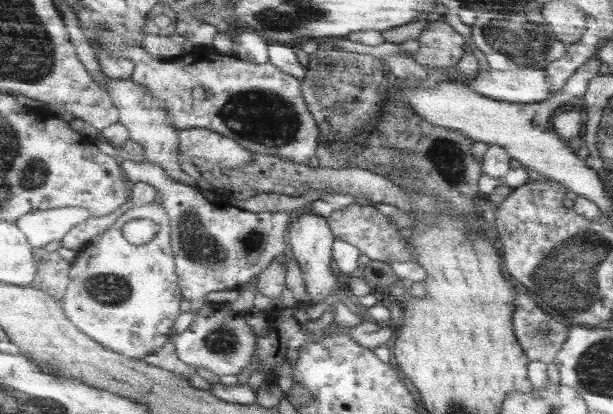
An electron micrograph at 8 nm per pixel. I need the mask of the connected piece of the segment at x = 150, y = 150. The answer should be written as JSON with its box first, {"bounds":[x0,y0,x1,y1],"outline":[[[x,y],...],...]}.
{"bounds":[100,69,198,187],"outline":[[[100,69],[102,73],[102,87],[106,91],[110,91],[110,95],[114,97],[114,105],[120,111],[120,123],[128,129],[130,139],[140,143],[144,147],[144,155],[148,161],[152,163],[160,163],[162,167],[166,167],[166,171],[174,177],[180,179],[182,183],[190,183],[196,187],[198,179],[192,179],[190,175],[186,175],[180,167],[180,157],[182,157],[182,139],[180,139],[180,129],[178,125],[174,125],[174,119],[170,115],[170,109],[166,107],[164,99],[158,99],[158,95],[154,95],[154,91],[146,91],[146,87],[134,83],[132,79],[110,79],[106,77],[106,73]]]}

